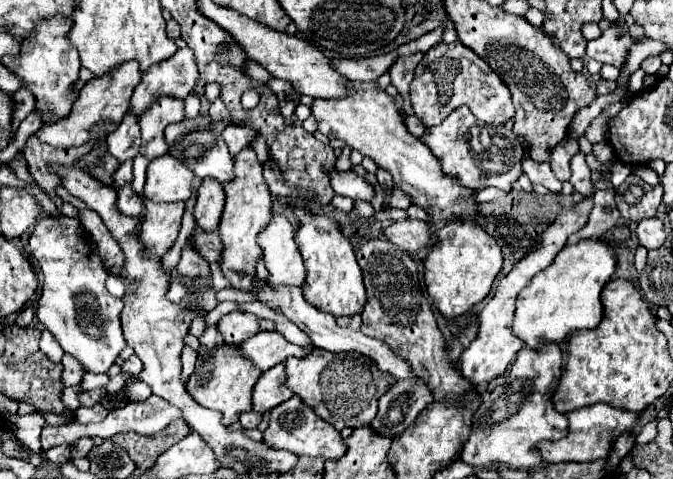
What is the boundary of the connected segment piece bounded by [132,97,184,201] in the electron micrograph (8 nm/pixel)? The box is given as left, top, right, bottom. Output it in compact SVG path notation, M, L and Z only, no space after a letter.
M160 97L154 101L154 107L146 111L140 119L142 127L142 145L138 155L134 157L134 179L132 179L132 189L138 193L144 201L142 187L146 181L146 169L152 159L162 157L168 153L168 143L164 139L164 129L172 123L180 123L184 119L184 101L180 99L170 99L170 97Z

